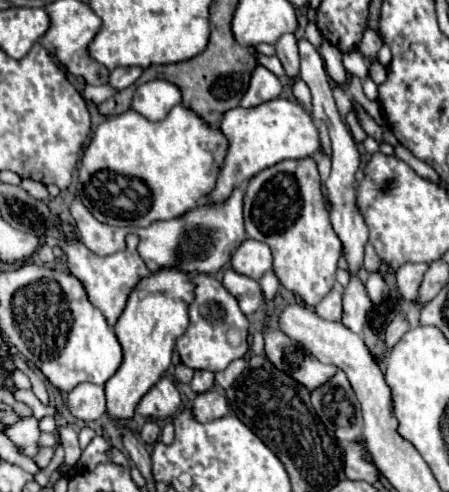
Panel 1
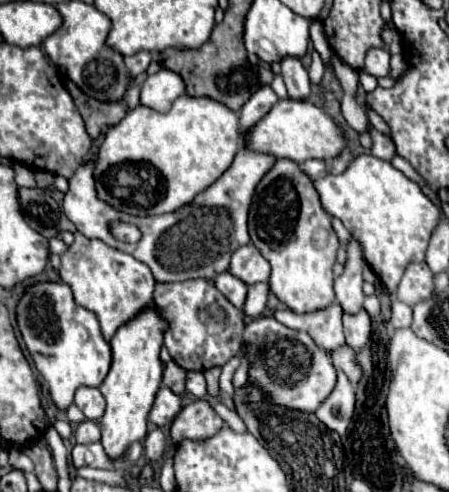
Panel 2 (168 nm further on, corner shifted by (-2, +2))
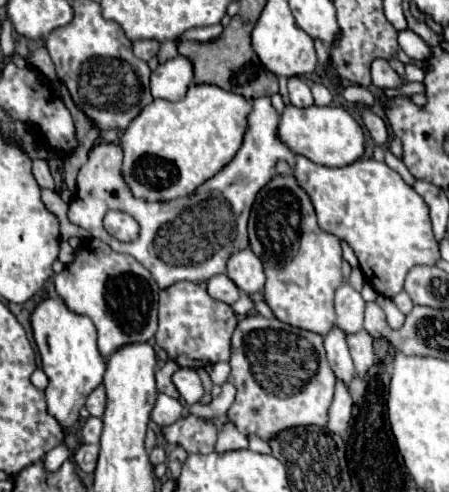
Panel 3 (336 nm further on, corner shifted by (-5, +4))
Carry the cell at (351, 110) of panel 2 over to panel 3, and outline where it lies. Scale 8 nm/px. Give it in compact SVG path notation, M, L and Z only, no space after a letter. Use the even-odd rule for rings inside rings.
M363 110L363 122L365 122L365 128L369 130L371 138L373 138L379 146L383 146L383 144L389 142L387 124L385 124L377 114L373 114L373 112L369 112L369 110Z

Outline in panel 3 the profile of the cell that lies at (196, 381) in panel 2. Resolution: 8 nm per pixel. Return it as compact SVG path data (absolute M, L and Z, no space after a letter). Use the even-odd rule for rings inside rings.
M179 368L175 374L173 374L173 384L175 388L179 390L181 398L187 402L187 404L195 404L201 400L203 396L203 384L197 376L197 372L193 368Z

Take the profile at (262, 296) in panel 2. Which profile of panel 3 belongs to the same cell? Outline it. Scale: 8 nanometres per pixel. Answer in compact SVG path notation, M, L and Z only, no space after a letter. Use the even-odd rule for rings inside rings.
M241 294L241 298L231 304L231 308L233 308L233 312L235 312L239 318L243 318L243 316L247 316L247 314L253 310L253 302L249 300L249 296Z

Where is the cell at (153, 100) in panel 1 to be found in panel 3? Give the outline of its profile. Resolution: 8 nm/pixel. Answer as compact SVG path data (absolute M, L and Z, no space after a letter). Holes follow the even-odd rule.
M177 54L175 58L157 66L151 74L151 94L165 100L181 100L193 82L193 64L189 58Z

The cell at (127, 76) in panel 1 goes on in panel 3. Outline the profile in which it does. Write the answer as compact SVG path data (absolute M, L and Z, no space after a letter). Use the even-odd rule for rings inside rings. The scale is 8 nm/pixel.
M135 40L133 42L135 56L141 58L141 60L145 60L145 62L149 58L153 58L159 52L159 48L161 48L161 42L159 40Z

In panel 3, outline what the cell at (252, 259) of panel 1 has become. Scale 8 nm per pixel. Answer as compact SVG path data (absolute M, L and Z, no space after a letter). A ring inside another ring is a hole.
M249 248L235 252L227 260L227 276L233 280L233 284L241 292L245 292L249 296L255 294L255 292L261 292L263 284L265 284L261 260Z

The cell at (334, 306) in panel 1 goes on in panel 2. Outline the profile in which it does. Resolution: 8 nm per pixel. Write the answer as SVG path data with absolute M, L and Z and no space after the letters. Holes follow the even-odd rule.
M334 302L328 308L308 312L308 314L294 314L290 310L276 310L274 318L278 322L286 324L288 328L308 332L320 348L334 350L344 344L342 314L344 314L342 306L338 306L338 302Z

